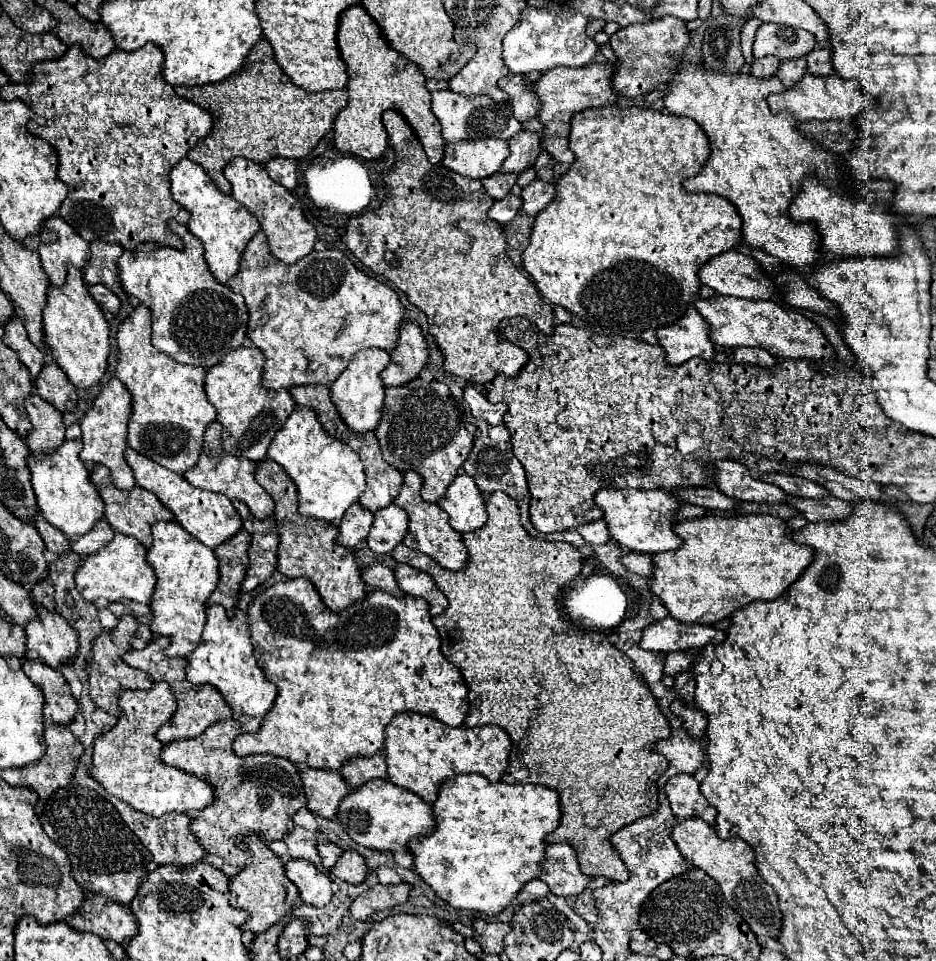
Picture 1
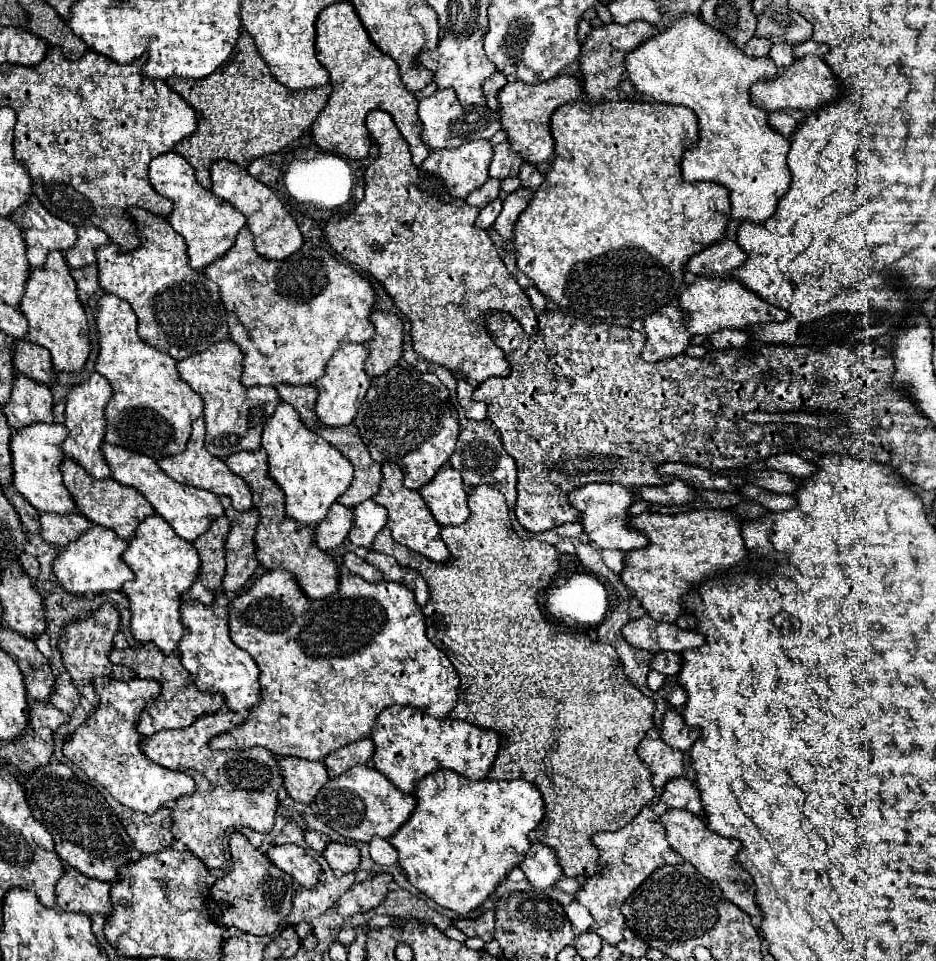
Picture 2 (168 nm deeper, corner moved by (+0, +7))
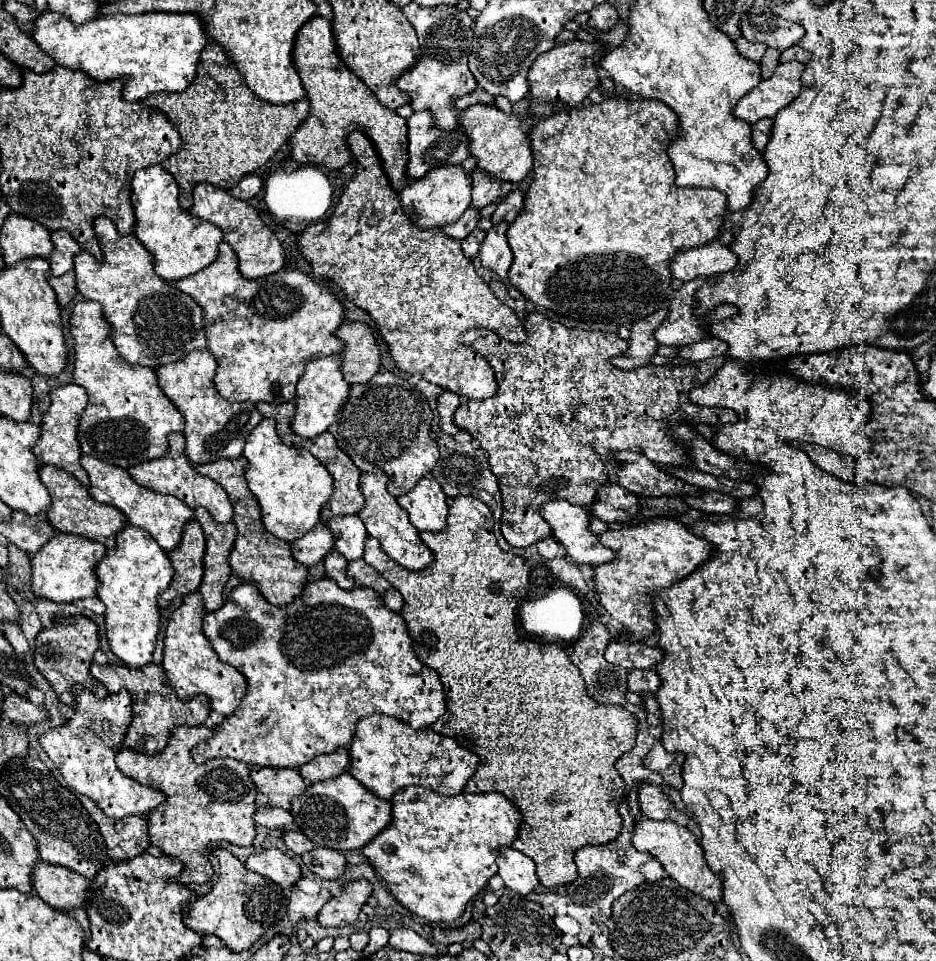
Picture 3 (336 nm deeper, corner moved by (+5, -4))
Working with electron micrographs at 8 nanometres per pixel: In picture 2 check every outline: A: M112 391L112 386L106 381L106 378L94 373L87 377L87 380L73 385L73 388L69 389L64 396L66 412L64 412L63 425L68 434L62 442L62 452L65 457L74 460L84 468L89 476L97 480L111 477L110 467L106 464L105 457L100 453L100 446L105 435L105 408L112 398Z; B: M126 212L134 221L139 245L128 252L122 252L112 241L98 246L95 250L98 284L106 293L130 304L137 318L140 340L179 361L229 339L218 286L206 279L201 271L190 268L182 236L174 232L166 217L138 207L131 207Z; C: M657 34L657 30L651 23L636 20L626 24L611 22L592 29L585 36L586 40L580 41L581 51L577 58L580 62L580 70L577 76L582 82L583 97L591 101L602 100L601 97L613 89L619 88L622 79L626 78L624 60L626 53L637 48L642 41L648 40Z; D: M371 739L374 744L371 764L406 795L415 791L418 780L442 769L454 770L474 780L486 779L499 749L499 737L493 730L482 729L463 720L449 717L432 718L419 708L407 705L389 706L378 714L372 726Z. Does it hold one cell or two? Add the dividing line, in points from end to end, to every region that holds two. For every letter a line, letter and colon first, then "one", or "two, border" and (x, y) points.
A: one
B: one
C: one
D: one

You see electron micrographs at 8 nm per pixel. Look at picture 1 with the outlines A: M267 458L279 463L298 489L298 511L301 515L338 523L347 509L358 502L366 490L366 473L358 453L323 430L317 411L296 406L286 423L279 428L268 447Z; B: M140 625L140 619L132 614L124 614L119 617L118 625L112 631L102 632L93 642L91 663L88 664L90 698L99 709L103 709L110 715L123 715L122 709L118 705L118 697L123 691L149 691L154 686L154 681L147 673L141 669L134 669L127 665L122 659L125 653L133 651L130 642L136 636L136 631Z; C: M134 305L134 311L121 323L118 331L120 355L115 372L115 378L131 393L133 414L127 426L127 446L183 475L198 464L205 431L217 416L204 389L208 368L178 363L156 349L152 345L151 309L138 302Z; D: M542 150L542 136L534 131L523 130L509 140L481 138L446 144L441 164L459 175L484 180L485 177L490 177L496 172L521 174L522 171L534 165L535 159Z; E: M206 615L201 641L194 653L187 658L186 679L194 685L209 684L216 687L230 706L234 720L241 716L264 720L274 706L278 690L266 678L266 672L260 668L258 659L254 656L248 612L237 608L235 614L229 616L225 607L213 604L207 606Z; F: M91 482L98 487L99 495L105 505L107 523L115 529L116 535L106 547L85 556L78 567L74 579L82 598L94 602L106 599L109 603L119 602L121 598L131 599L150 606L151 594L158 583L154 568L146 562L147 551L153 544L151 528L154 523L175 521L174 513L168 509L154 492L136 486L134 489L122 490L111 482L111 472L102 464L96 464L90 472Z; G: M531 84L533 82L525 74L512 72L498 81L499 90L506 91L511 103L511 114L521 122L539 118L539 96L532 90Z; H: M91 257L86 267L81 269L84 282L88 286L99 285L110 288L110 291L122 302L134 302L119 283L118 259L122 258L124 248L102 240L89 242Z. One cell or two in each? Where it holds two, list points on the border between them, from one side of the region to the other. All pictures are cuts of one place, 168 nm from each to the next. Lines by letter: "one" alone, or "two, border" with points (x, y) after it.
A: one
B: one
C: one
D: two, border (509, 140), (507, 144), (509, 153), (499, 166), (499, 171)
E: one
F: two, border (117, 532), (134, 537), (148, 548)
G: one
H: one

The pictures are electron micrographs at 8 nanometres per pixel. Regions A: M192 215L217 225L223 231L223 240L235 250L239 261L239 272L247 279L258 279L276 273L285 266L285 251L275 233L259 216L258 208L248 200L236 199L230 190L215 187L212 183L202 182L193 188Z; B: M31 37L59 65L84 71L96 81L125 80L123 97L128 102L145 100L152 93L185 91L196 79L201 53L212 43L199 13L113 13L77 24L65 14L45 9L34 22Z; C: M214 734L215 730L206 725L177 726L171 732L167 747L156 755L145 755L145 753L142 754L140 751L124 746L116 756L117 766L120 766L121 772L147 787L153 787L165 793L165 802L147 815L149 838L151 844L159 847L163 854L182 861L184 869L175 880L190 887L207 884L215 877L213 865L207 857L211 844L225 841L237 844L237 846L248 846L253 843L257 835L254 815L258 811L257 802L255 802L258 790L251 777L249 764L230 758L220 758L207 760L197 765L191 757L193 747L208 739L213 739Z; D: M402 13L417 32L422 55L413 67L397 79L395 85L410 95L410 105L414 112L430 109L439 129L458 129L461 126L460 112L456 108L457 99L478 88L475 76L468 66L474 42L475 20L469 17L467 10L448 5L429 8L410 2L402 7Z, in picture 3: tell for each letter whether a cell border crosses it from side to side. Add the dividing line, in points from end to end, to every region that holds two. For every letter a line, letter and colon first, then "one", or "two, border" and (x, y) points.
A: one
B: one
C: one
D: one

